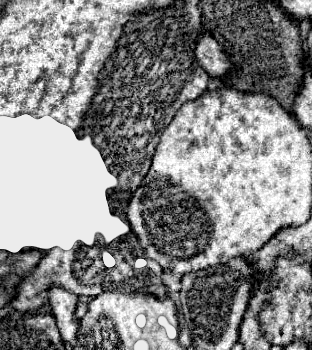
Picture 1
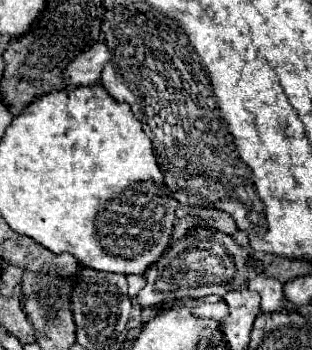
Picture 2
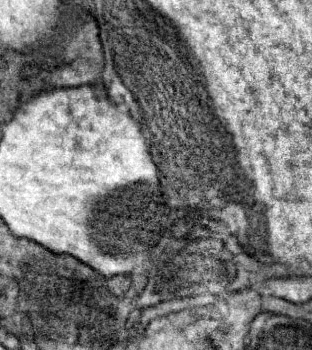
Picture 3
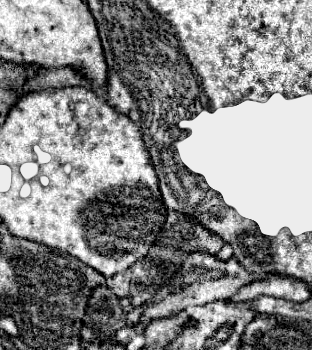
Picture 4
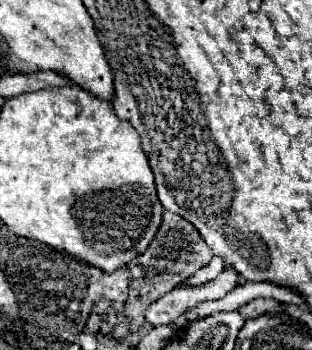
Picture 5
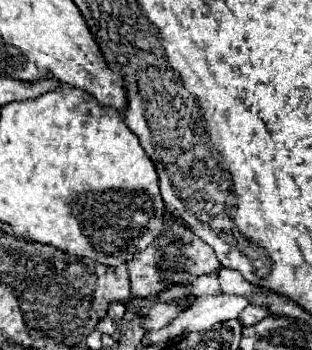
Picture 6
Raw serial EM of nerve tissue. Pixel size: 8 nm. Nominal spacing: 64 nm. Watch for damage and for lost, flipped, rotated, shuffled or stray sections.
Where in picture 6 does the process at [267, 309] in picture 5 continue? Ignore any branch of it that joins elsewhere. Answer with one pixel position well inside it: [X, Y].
[251, 316]

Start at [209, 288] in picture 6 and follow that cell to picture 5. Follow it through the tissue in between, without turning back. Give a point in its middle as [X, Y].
[209, 274]

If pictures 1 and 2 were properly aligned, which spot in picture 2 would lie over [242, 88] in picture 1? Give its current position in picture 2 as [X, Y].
[69, 88]

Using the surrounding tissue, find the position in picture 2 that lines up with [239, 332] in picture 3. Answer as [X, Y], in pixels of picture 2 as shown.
[239, 332]

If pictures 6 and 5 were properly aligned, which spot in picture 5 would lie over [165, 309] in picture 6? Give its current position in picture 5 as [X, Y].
[159, 307]

